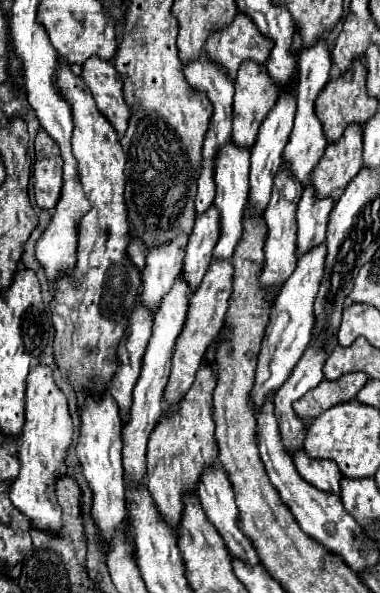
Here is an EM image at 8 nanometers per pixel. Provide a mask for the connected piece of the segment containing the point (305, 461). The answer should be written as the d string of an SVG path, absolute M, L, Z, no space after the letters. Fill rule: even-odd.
M298 448L292 456L294 456L296 470L302 474L302 478L306 478L306 482L310 482L312 486L318 486L320 490L340 494L342 472L340 472L340 468L336 466L334 460L310 458L304 452L304 448Z

